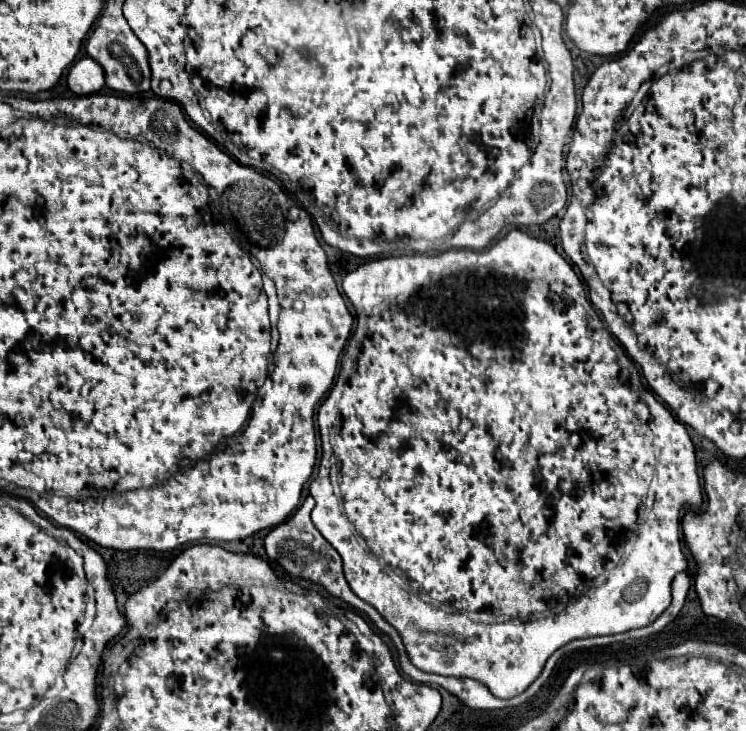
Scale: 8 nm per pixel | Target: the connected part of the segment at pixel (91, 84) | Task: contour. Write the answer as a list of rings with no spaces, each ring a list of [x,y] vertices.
[[[91,58],[77,60],[67,74],[67,86],[77,96],[89,96],[89,94],[101,92],[105,82],[103,82],[103,72],[99,70],[99,64],[91,62]]]

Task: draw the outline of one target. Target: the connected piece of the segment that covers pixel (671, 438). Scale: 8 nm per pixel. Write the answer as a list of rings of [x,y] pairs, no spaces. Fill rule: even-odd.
[[[515,228],[505,238],[495,242],[489,248],[489,252],[447,250],[437,256],[407,254],[407,256],[389,256],[389,258],[377,258],[377,260],[365,262],[343,278],[341,288],[343,288],[343,294],[355,304],[357,328],[353,330],[349,346],[341,358],[341,370],[335,380],[335,386],[331,388],[329,396],[321,402],[319,412],[317,412],[317,426],[319,426],[321,442],[323,442],[323,456],[321,456],[317,478],[309,484],[309,494],[315,498],[315,508],[311,512],[311,520],[313,520],[315,528],[323,534],[323,538],[339,552],[339,556],[343,560],[343,572],[345,572],[345,578],[347,578],[351,590],[361,600],[371,604],[399,632],[411,664],[417,666],[419,670],[441,674],[441,676],[473,678],[473,680],[485,684],[493,696],[505,700],[505,698],[513,698],[513,696],[519,696],[521,692],[525,692],[529,688],[529,684],[541,674],[547,658],[559,646],[565,646],[567,642],[577,640],[577,638],[621,634],[621,632],[627,632],[633,628],[643,628],[643,626],[655,622],[655,618],[659,618],[663,614],[663,610],[671,604],[671,582],[673,582],[675,574],[679,574],[687,568],[687,558],[683,554],[681,540],[679,540],[679,514],[683,514],[683,508],[699,508],[699,504],[703,502],[701,484],[699,484],[699,476],[697,476],[695,450],[693,450],[693,444],[691,444],[691,438],[689,438],[685,426],[681,422],[677,422],[673,418],[673,414],[661,402],[657,402],[655,396],[645,388],[635,362],[627,356],[625,348],[611,336],[605,322],[597,316],[595,308],[587,300],[587,294],[585,294],[585,288],[583,288],[579,276],[555,252],[555,248],[549,242],[537,240],[537,238],[529,236],[527,232],[521,232]],[[443,614],[457,620],[457,624],[461,624],[461,628],[463,628],[463,634],[469,634],[469,638],[455,638],[455,636],[439,634],[439,626],[451,626],[451,618],[443,618]]]

